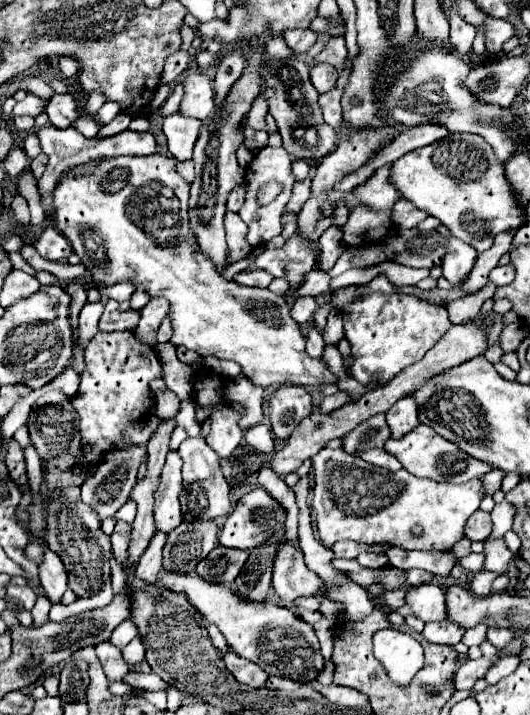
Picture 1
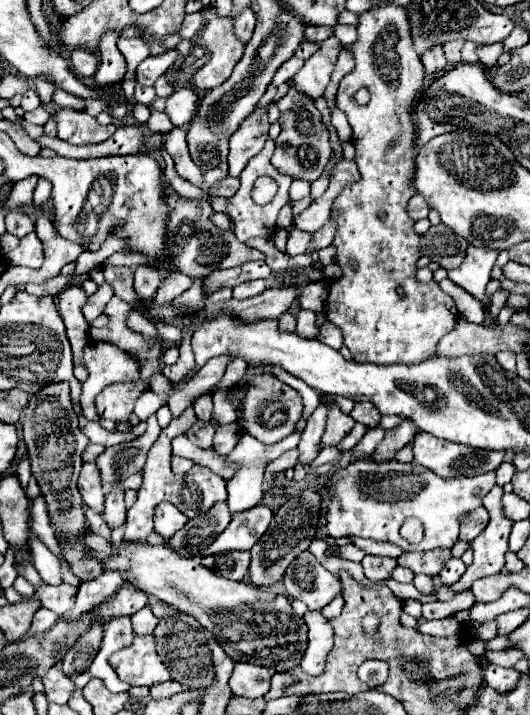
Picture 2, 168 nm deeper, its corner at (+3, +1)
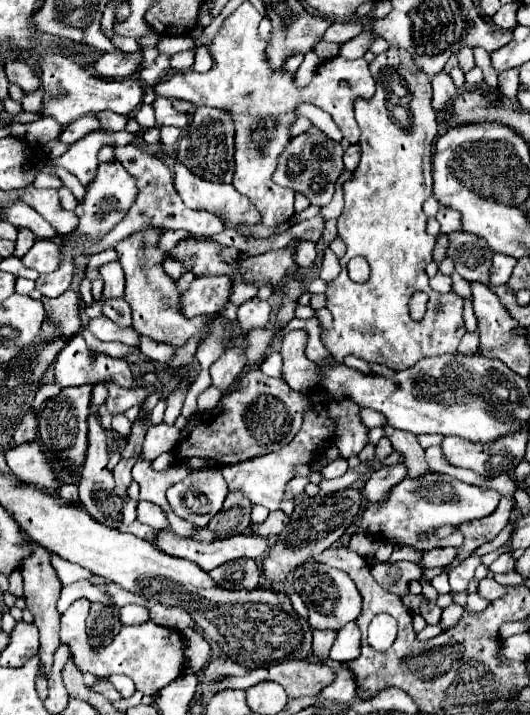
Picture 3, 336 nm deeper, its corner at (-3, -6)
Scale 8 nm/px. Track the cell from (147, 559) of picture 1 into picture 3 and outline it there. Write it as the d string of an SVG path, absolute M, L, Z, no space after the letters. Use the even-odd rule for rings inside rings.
M152 604L150 608L150 620L158 622L158 626L174 628L174 630L186 630L190 626L190 614L182 608L166 608L162 604Z

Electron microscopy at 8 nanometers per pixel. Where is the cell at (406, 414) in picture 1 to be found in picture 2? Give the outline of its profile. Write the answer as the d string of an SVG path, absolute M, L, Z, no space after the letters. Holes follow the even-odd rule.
M404 419L402 425L398 425L394 429L388 429L386 431L386 437L376 447L372 461L376 461L376 463L392 461L402 447L406 447L408 443L412 443L412 439L414 439L416 433L418 433L418 427L410 419Z

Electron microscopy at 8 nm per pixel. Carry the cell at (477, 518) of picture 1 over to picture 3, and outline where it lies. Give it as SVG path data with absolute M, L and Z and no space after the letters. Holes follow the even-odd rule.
M502 498L498 508L494 510L494 514L482 518L482 520L474 520L474 522L466 522L466 524L458 526L458 530L462 530L462 534L464 534L464 544L462 544L462 550L458 548L458 558L464 560L470 556L470 552L474 548L490 542L508 524L510 508L512 508L512 498Z

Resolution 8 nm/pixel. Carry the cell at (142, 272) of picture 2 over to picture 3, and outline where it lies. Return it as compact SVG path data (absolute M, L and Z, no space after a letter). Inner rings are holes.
M166 258L164 264L162 264L162 268L164 268L164 272L166 272L172 280L178 280L180 274L184 272L182 266L180 266L180 262L176 262L176 260L172 260L172 258Z

